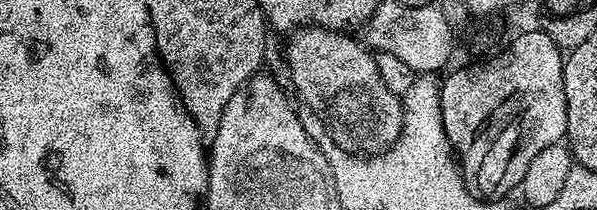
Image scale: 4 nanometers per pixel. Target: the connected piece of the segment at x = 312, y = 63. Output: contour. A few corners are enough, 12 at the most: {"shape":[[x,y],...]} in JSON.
{"shape":[[289,33],[295,97],[344,150],[396,142],[401,95],[347,33]]}

